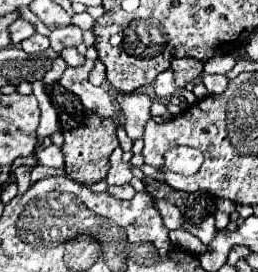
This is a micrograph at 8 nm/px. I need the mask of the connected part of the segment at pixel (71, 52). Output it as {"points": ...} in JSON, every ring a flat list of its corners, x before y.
{"points":[[75,47,64,49,60,55,67,65,72,67,77,67,85,61,85,56,80,54]]}

